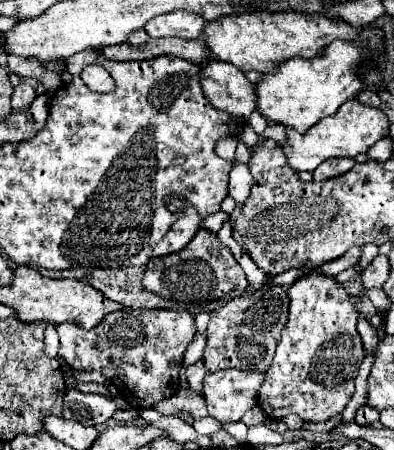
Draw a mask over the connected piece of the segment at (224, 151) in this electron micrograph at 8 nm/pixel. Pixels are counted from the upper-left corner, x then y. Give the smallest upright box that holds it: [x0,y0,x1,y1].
[218,138,238,162]

